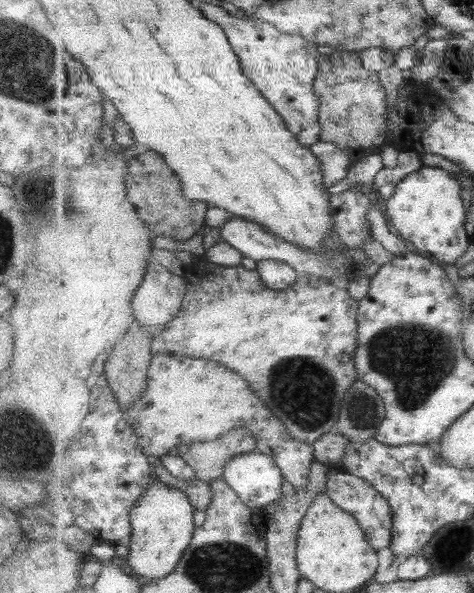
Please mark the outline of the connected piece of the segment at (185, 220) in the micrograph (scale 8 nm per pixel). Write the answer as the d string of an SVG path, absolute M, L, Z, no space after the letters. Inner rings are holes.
M142 149L136 157L128 159L126 182L127 198L137 209L139 218L150 228L152 237L166 236L172 243L184 242L204 229L206 211L211 205L184 197L180 177L160 152Z

